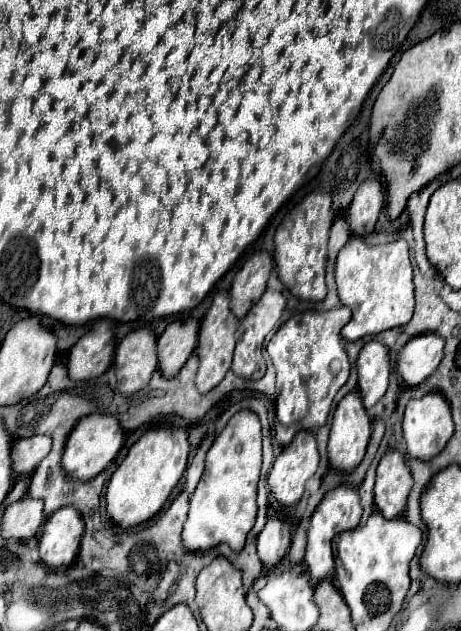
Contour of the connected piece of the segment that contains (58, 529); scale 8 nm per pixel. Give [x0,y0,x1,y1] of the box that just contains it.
[39,507,85,571]

